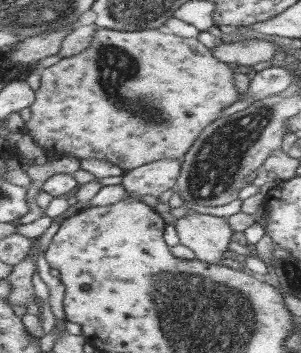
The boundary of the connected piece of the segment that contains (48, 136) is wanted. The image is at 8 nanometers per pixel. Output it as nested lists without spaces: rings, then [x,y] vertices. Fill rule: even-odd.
[[[101,27],[97,30],[94,42],[84,52],[75,57],[65,57],[59,63],[46,69],[41,69],[42,85],[36,91],[36,101],[32,104],[33,118],[26,122],[26,129],[29,135],[36,140],[38,145],[42,146],[49,154],[72,155],[79,160],[99,159],[110,160],[117,166],[120,166],[126,172],[136,170],[160,160],[186,160],[190,150],[194,148],[200,136],[208,126],[212,126],[217,121],[226,108],[236,104],[241,100],[240,90],[236,86],[236,70],[230,66],[230,63],[216,58],[214,51],[208,48],[199,38],[186,38],[178,34],[170,33],[163,29],[141,30],[140,32],[112,30],[111,28]]]

